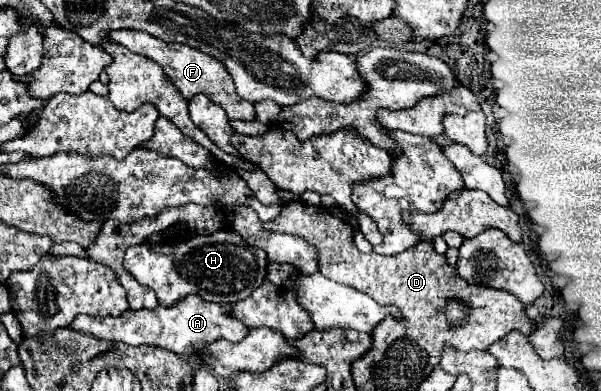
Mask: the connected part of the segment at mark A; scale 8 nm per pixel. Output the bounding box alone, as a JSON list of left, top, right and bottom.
[70,296,248,356]

